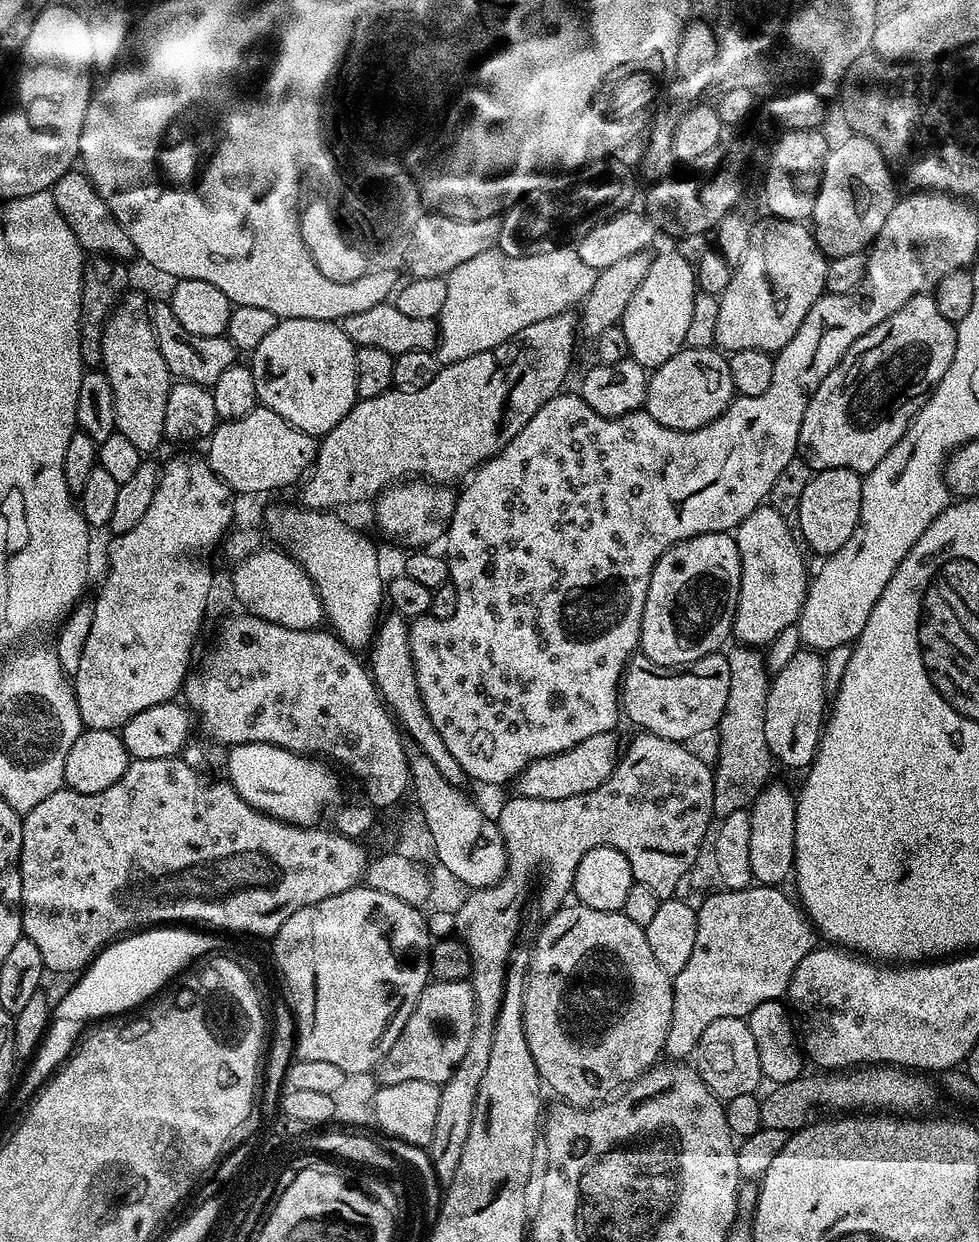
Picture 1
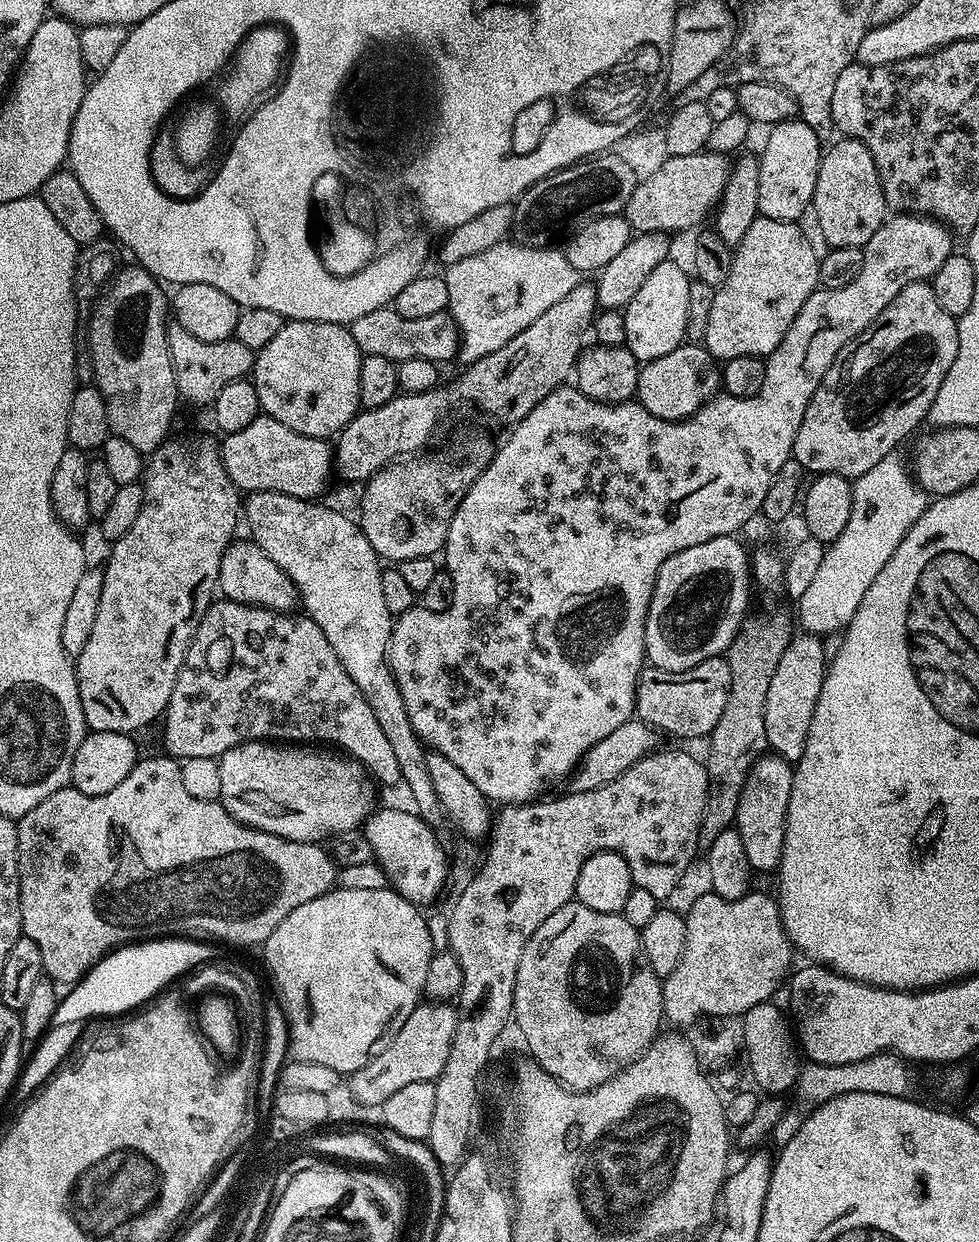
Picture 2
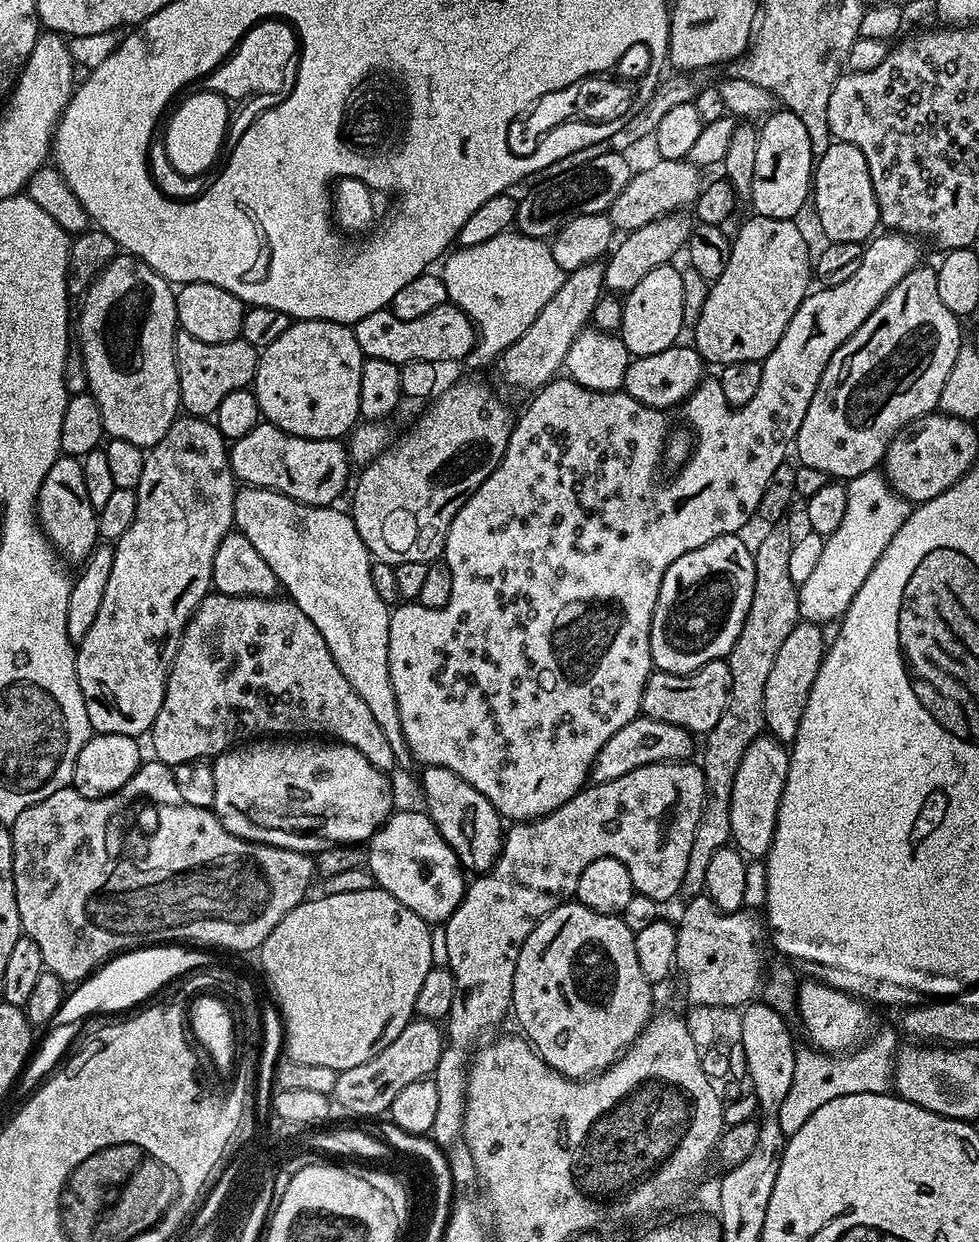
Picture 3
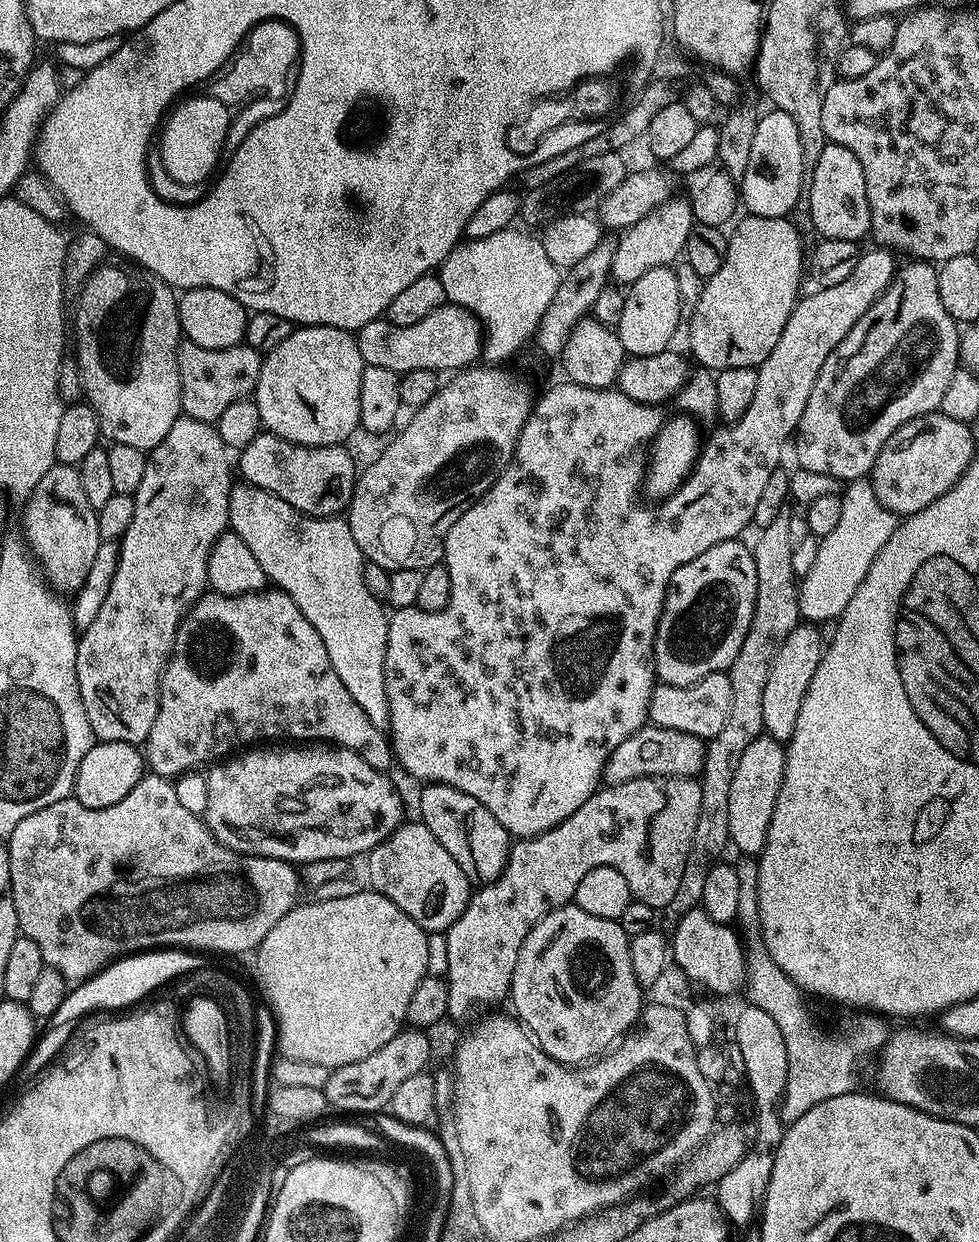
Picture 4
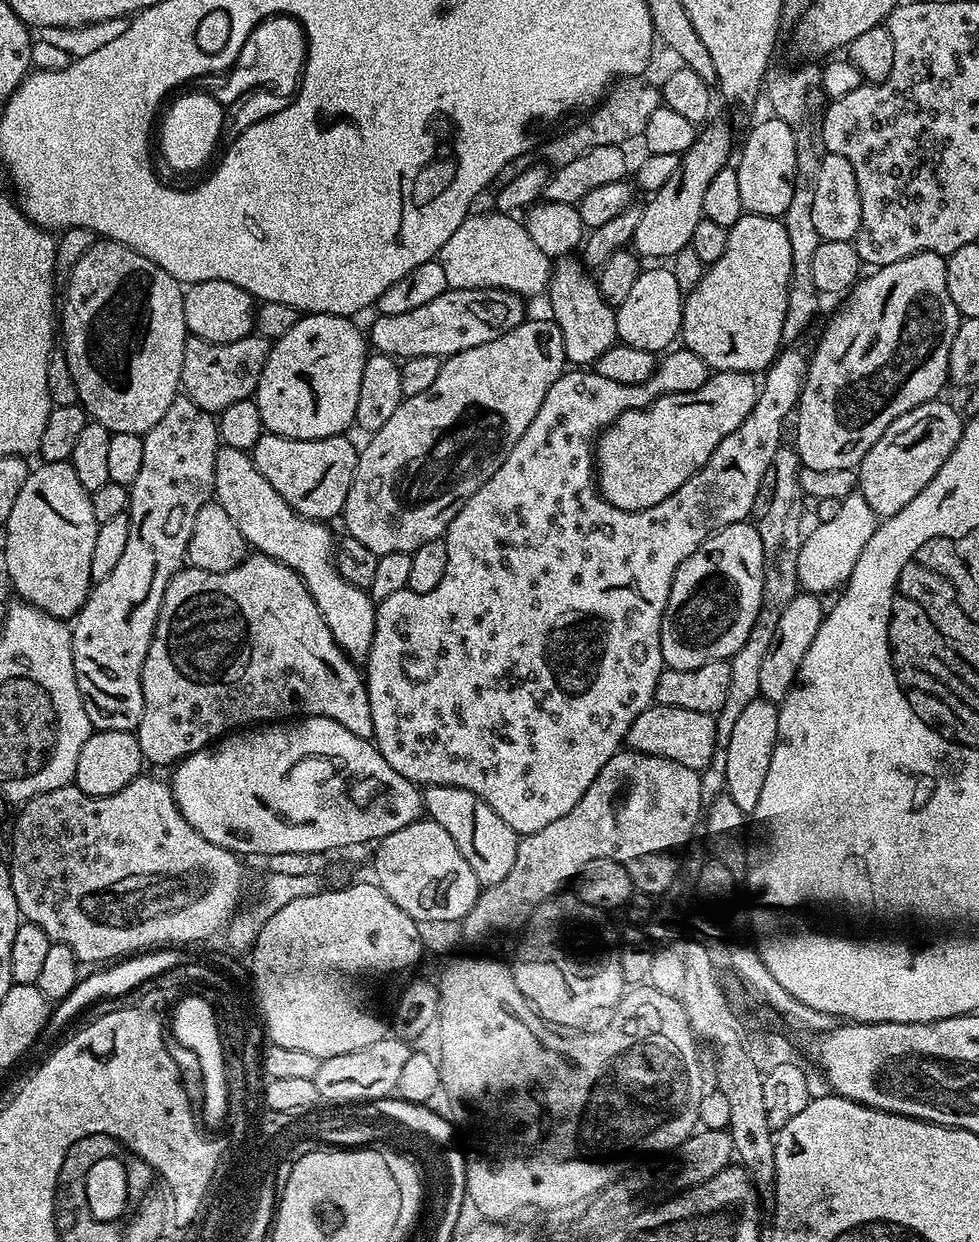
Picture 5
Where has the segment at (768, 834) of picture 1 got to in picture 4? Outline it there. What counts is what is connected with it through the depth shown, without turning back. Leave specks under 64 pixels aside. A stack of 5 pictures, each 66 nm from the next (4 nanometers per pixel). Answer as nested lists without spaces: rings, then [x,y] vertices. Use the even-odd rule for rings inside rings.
[[[760,734],[751,739],[741,750],[741,757],[736,762],[734,778],[730,778],[730,810],[728,811],[728,838],[734,848],[736,844],[737,853],[756,858],[764,848],[774,802],[784,777],[784,749],[785,745],[781,741],[775,740],[769,734]]]

